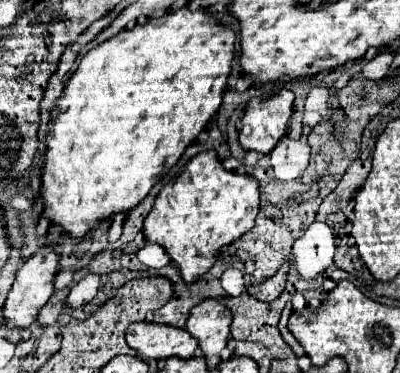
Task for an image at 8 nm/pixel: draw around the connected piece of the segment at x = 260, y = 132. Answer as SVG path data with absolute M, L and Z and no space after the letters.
M280 89L268 99L252 97L244 109L240 145L246 151L270 153L278 139L286 135L286 123L292 115L294 93L290 89Z

